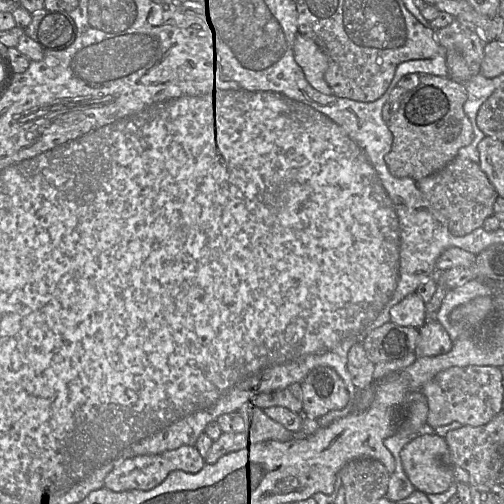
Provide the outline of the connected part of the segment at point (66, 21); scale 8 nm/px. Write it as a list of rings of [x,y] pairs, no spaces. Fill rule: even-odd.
[[[42,9],[32,14],[25,35],[37,42],[45,52],[66,49],[73,42],[76,27],[69,12]]]

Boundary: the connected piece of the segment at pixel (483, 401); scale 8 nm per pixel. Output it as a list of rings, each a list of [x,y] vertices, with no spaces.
[[[495,366],[451,367],[439,372],[421,388],[428,402],[428,426],[434,429],[458,422],[477,427],[488,423],[502,410],[502,379],[500,368]]]

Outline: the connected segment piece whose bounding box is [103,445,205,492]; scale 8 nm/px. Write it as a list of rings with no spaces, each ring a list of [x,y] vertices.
[[[183,445],[160,454],[145,454],[124,460],[115,467],[105,478],[104,486],[110,490],[121,492],[127,490],[149,490],[159,485],[170,472],[182,470],[189,473],[200,471],[205,465],[205,458],[201,456],[195,446]]]

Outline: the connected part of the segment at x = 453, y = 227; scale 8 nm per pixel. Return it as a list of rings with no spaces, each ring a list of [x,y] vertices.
[[[458,156],[438,172],[417,181],[417,187],[431,206],[444,215],[449,231],[454,236],[464,236],[482,227],[485,219],[494,214],[493,206],[498,197],[498,193],[479,164]]]

